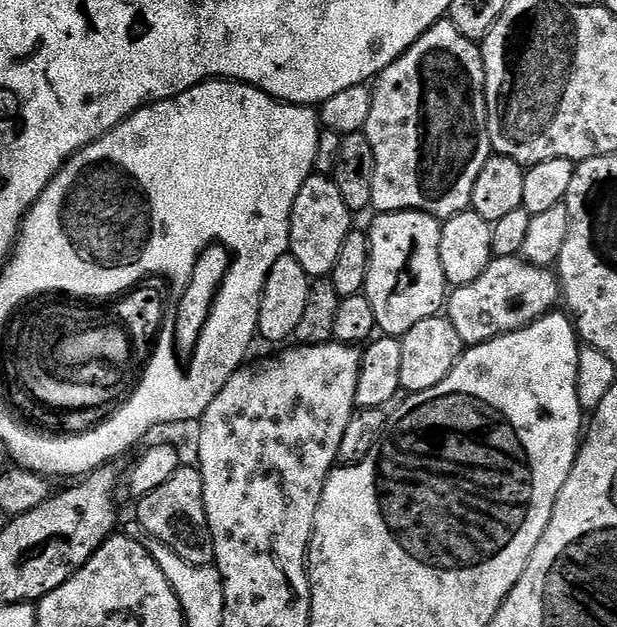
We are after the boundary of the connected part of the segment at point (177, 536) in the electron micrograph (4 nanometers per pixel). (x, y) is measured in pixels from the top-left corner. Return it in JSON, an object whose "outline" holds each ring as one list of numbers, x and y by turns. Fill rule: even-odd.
{"outline":[[188,463,181,464,178,471,174,471,174,475,170,475,170,479,166,479,166,483,162,483,162,487,154,487,154,491,150,491,146,496,139,498,136,509,136,517,140,520,140,525,153,537,156,541,161,541,165,550,171,551,177,557,186,559,186,563,191,565,211,565,215,562,214,543,210,535,210,527,206,519,206,507,204,506,204,484,202,483,202,475,199,468,188,466]]}

